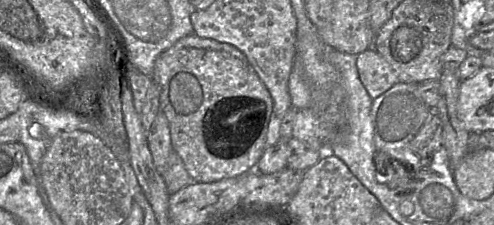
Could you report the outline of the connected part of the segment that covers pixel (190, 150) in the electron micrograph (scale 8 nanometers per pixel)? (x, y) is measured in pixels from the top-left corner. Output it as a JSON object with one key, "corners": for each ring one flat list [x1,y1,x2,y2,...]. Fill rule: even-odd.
{"corners":[[193,33,157,57,150,77,160,87,160,111,169,122,172,149,182,160,192,182,210,183,246,175,256,169,266,149,273,100,241,51]]}

